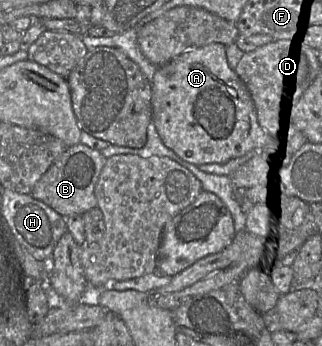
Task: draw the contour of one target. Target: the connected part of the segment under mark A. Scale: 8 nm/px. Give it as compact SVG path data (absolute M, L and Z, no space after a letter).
M223 44L185 51L157 67L150 84L152 122L163 144L184 161L195 166L222 164L248 153L260 154L267 147L254 102L229 67Z

